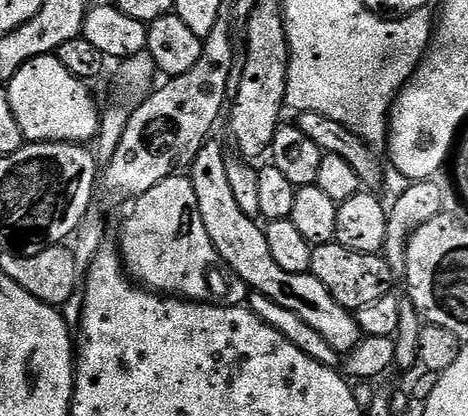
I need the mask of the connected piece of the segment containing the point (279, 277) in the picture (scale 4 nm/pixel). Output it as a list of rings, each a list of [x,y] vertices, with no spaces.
[[[212,138],[190,162],[190,177],[197,194],[198,211],[214,250],[252,292],[266,294],[270,302],[278,302],[278,306],[298,314],[298,318],[302,318],[302,322],[318,330],[318,334],[322,334],[322,338],[326,338],[326,342],[330,342],[330,346],[334,346],[336,352],[347,354],[354,350],[362,339],[355,315],[346,306],[334,302],[330,290],[326,290],[326,286],[322,286],[322,282],[318,282],[318,278],[314,278],[311,271],[290,274],[282,270],[278,262],[274,262],[274,257],[270,254],[270,245],[266,242],[264,228],[257,221],[242,214],[242,209],[238,207],[230,181],[226,179],[227,161],[228,156],[223,146],[216,138]]]

